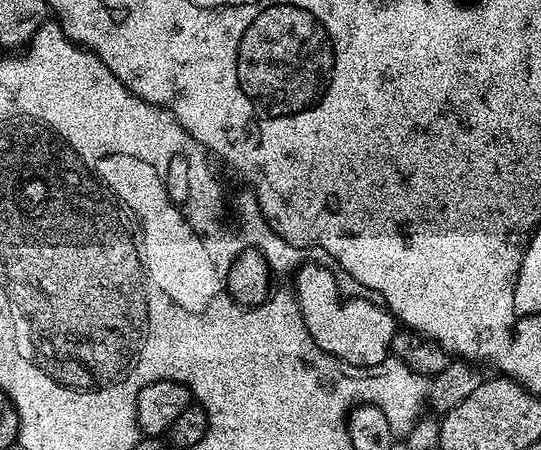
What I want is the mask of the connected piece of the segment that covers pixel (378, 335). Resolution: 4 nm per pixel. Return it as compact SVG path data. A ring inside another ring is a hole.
M304 261L293 275L295 299L301 308L309 336L329 356L354 366L376 366L391 354L397 319L386 306L367 298L343 298L334 269L326 270L315 262ZM375 301L375 302L370 302Z

